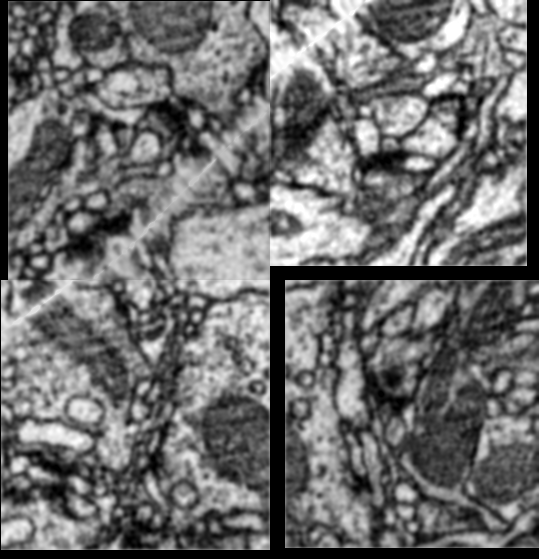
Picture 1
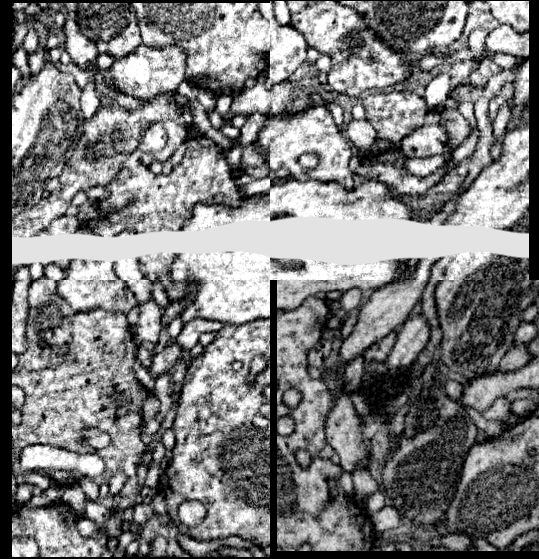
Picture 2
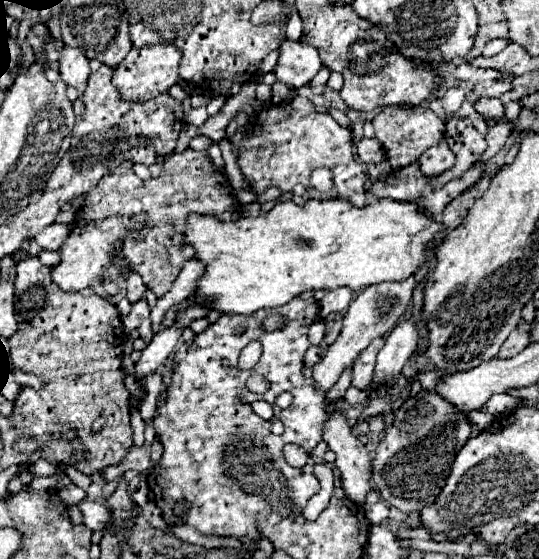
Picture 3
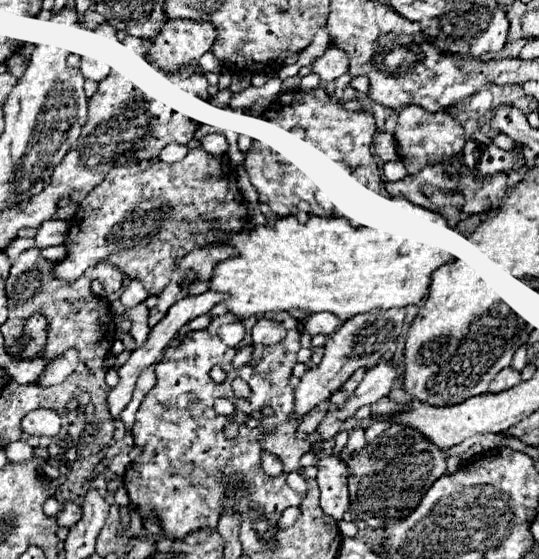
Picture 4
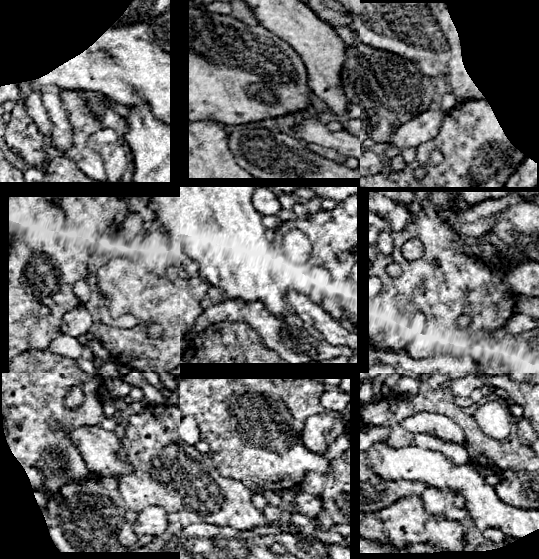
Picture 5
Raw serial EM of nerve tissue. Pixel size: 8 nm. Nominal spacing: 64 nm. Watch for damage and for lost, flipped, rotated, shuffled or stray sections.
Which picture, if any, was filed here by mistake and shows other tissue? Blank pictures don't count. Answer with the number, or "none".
none

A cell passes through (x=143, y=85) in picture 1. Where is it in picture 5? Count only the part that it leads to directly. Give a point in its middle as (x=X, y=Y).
(x=98, y=446)

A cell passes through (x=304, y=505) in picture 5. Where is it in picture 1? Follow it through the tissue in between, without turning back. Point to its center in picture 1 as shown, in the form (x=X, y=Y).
(x=57, y=238)

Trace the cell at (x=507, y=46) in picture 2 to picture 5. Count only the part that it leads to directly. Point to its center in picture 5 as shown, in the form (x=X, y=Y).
(x=38, y=274)

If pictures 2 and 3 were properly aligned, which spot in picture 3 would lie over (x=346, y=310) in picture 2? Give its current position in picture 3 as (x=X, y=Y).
(x=339, y=306)

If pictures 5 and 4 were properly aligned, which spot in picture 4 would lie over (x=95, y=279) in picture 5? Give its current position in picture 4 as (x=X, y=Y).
(x=368, y=103)

